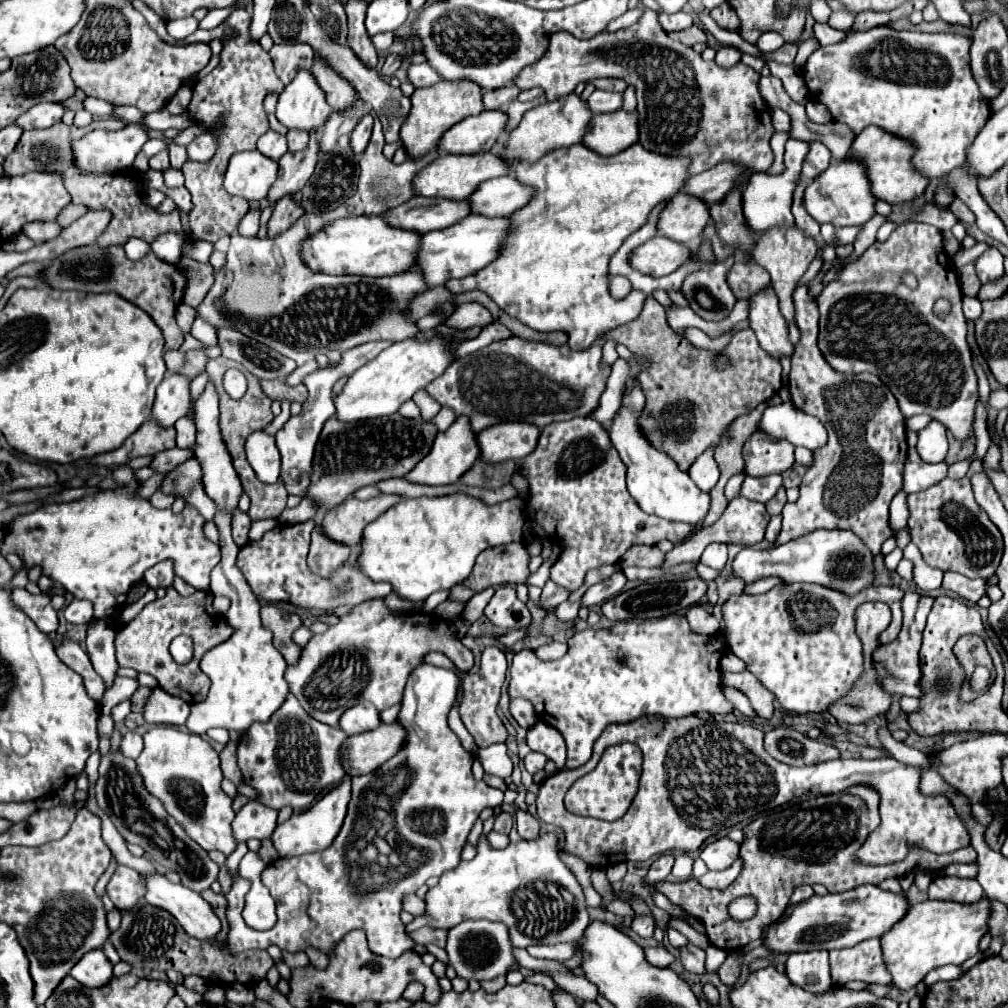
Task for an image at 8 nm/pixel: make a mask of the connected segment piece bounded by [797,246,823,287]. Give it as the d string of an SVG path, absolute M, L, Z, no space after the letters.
M819 246L816 257L811 262L808 270L805 272L805 274L802 276L802 278L799 280L797 287L805 285L805 284L809 283L812 279L814 279L815 276L821 270L822 265L823 265L823 259L821 256L821 246Z

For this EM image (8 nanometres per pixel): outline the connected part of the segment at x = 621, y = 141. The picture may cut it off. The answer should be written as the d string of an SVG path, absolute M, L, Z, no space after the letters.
M615 110L609 114L595 114L583 144L603 156L619 154L639 140L637 112Z

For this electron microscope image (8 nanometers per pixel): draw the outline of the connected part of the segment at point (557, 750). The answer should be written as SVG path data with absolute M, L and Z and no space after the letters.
M539 720L539 724L535 724L535 728L531 728L531 732L527 732L527 744L531 750L545 754L547 758L551 758L557 768L565 768L565 740L559 732L555 732L555 728L543 724Z

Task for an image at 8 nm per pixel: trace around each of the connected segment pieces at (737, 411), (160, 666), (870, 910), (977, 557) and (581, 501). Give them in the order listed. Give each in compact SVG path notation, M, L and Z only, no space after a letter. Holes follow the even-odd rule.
M649 296L639 320L615 328L605 340L619 340L633 354L645 356L647 366L635 376L645 394L645 408L637 420L639 430L653 448L665 452L677 462L679 470L687 472L697 456L721 444L735 418L749 414L779 392L781 364L759 348L751 328L739 330L725 348L731 362L735 362L735 368L727 368L727 372L715 372L711 368L711 356L715 352L695 348L689 342L675 344L675 336L665 320L665 308Z
M169 588L163 598L157 598L155 602L147 604L127 626L123 626L123 632L115 638L117 648L117 662L119 666L135 668L137 672L145 672L157 678L159 686L173 696L179 696L187 700L189 704L201 702L211 686L211 680L201 672L199 660L201 656L215 648L217 644L225 642L233 634L233 628L227 626L219 612L213 608L213 594L211 592L195 592L187 598L181 598L175 588ZM175 636L189 636L195 642L195 656L187 664L177 664L169 654L169 644Z
M859 886L841 894L811 896L805 902L787 906L779 924L765 936L765 944L775 952L809 952L851 948L869 938L881 938L889 932L909 910L905 892L893 894L879 886Z
M947 478L929 490L909 494L909 510L911 510L909 518L911 538L913 544L919 548L925 564L939 568L943 572L959 572L967 578L991 578L995 574L1003 556L1003 536L999 536L999 530L995 528L995 524L991 524L987 512L983 512L983 508L979 508L979 504L975 502L969 478L963 480Z
M575 418L543 428L537 448L517 462L517 470L529 484L531 498L527 502L527 516L539 522L551 538L563 540L567 546L551 568L551 580L569 592L575 592L583 586L587 570L599 568L603 564L617 564L619 556L623 556L623 552L635 544L657 544L663 538L679 544L693 532L689 524L659 520L657 516L649 516L639 508L639 504L627 492L625 464L615 452L609 432L593 418Z

